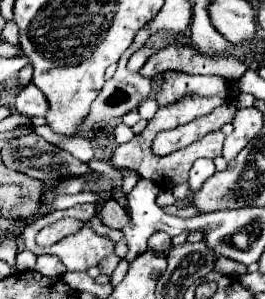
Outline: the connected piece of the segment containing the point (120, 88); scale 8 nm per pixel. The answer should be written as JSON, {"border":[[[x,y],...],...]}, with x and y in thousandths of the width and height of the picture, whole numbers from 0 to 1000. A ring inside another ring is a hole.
{"border":[[[562,77],[517,107],[502,144],[487,164],[472,171],[464,191],[449,197],[434,251],[426,251],[411,271],[396,271],[396,284],[389,284],[381,311],[366,318],[366,331],[351,338],[351,351],[343,351],[343,365],[336,365],[336,378],[328,378],[328,398],[313,398],[313,411],[298,418],[298,452],[291,452],[291,458],[321,458],[321,465],[336,465],[343,452],[358,452],[358,438],[366,438],[366,431],[396,431],[411,411],[449,405],[472,378],[487,378],[487,371],[517,365],[532,338],[547,338],[547,331],[562,331],[562,324],[577,318],[585,271],[577,271],[577,264],[547,264],[547,258],[532,258],[525,244],[494,244],[494,237],[479,237],[479,224],[472,224],[472,217],[479,217],[479,197],[528,164],[562,127],[558,94]]]}

